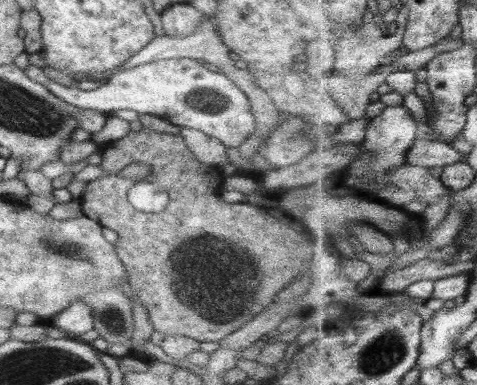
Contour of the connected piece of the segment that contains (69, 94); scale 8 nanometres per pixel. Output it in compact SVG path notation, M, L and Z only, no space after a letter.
M190 58L153 61L124 70L94 91L64 87L55 81L45 87L62 101L77 108L103 114L129 109L137 114L159 116L175 126L201 131L221 141L227 148L239 148L256 128L252 107L243 91L223 73L209 71L202 61Z

